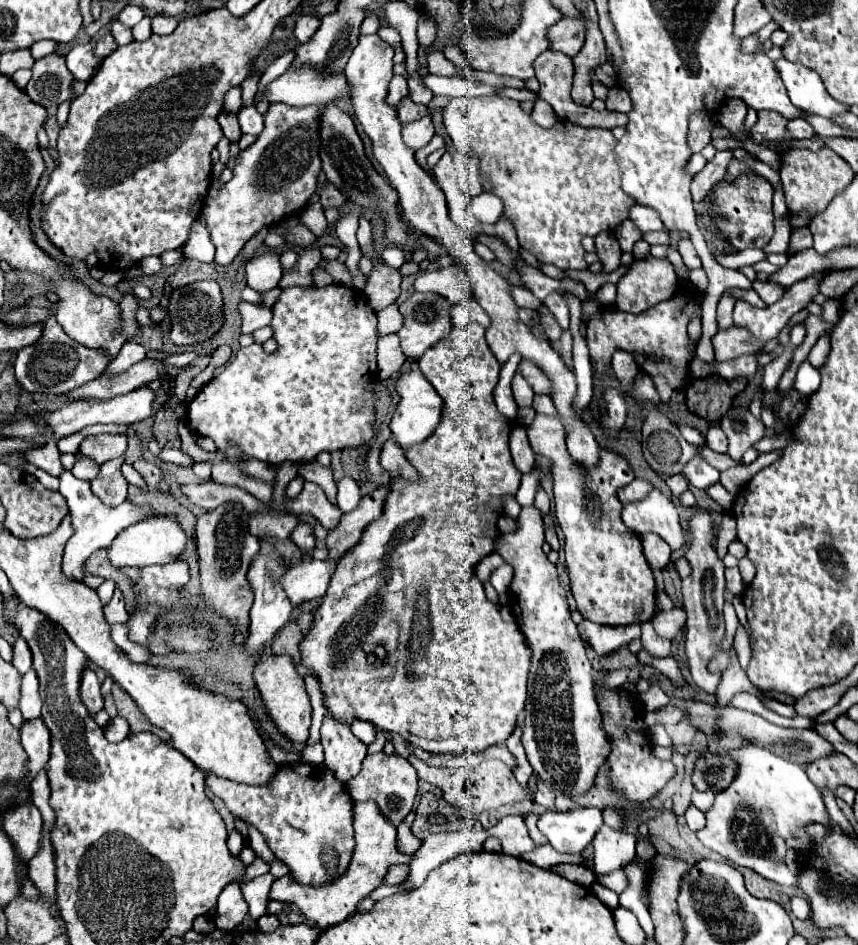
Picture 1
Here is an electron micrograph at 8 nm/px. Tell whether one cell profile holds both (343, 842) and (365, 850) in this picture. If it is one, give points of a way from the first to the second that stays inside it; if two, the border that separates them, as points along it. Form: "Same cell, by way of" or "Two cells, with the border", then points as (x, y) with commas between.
Two cells, with the border (310, 886), (323, 886), (326, 883), (333, 882), (334, 879), (345, 874), (346, 869), (349, 868), (355, 847), (352, 813), (353, 800)

